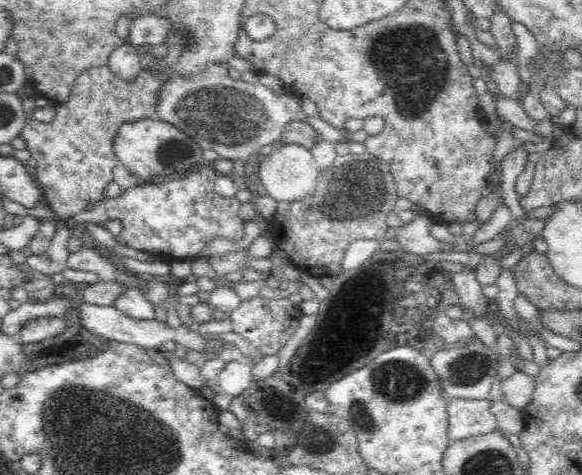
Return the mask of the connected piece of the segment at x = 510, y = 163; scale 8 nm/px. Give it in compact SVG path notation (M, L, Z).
M523 143L518 145L514 151L508 153L500 161L501 197L502 202L510 209L513 224L520 222L520 217L525 214L525 210L520 204L515 191L517 177L525 170L528 153L524 149Z

